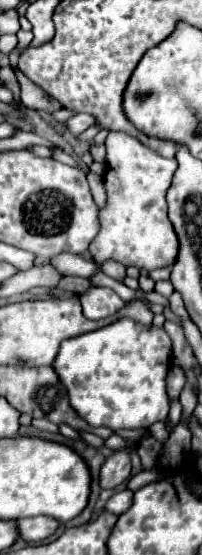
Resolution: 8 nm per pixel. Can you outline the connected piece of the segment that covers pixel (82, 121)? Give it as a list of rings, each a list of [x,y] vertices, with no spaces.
[[[78,113],[78,115],[74,115],[74,117],[70,117],[68,121],[66,121],[66,127],[68,127],[68,131],[72,133],[72,135],[80,135],[82,131],[86,131],[88,127],[92,127],[94,125],[94,117],[90,117],[90,115],[86,115],[86,113]]]

